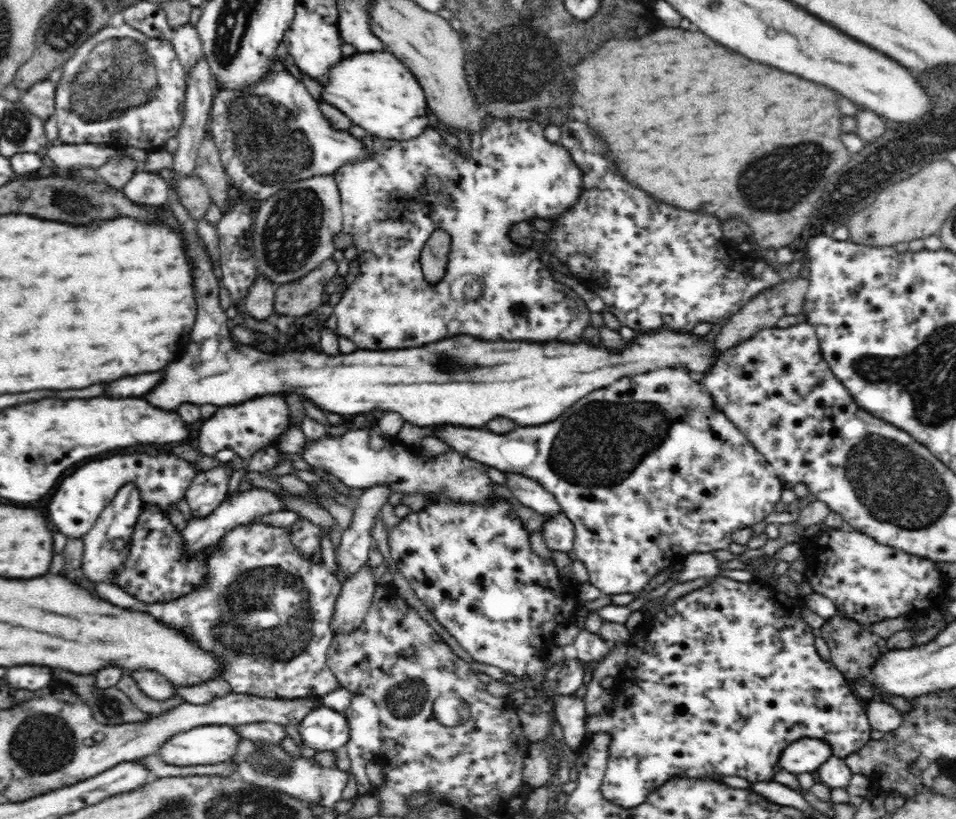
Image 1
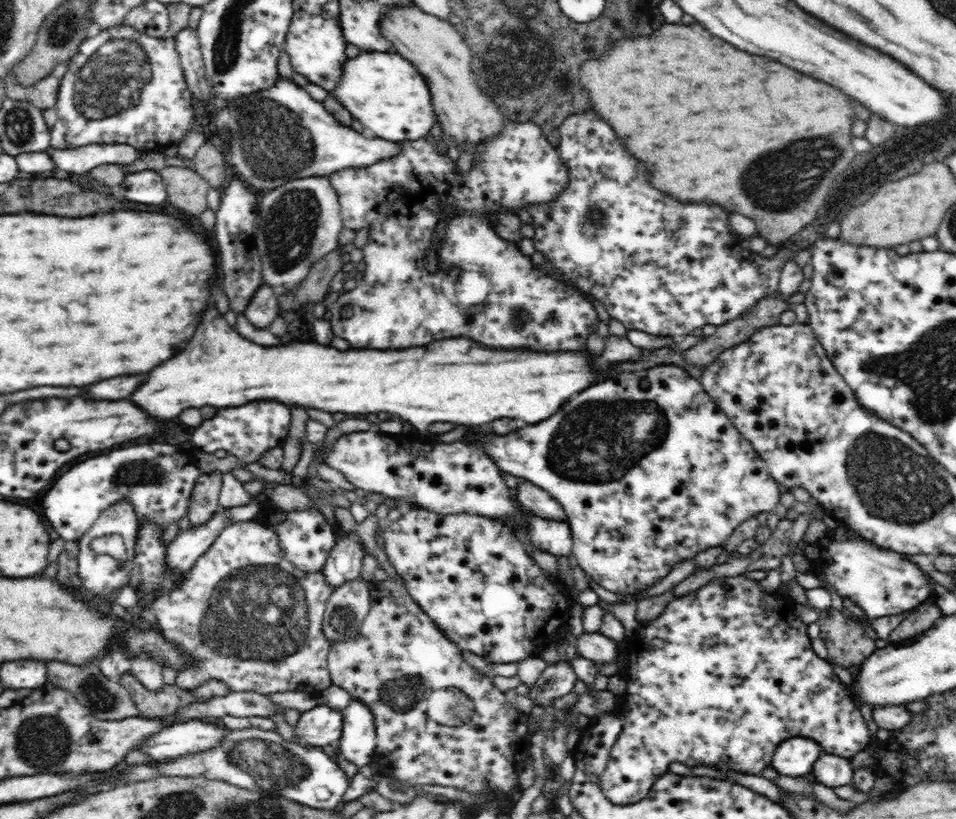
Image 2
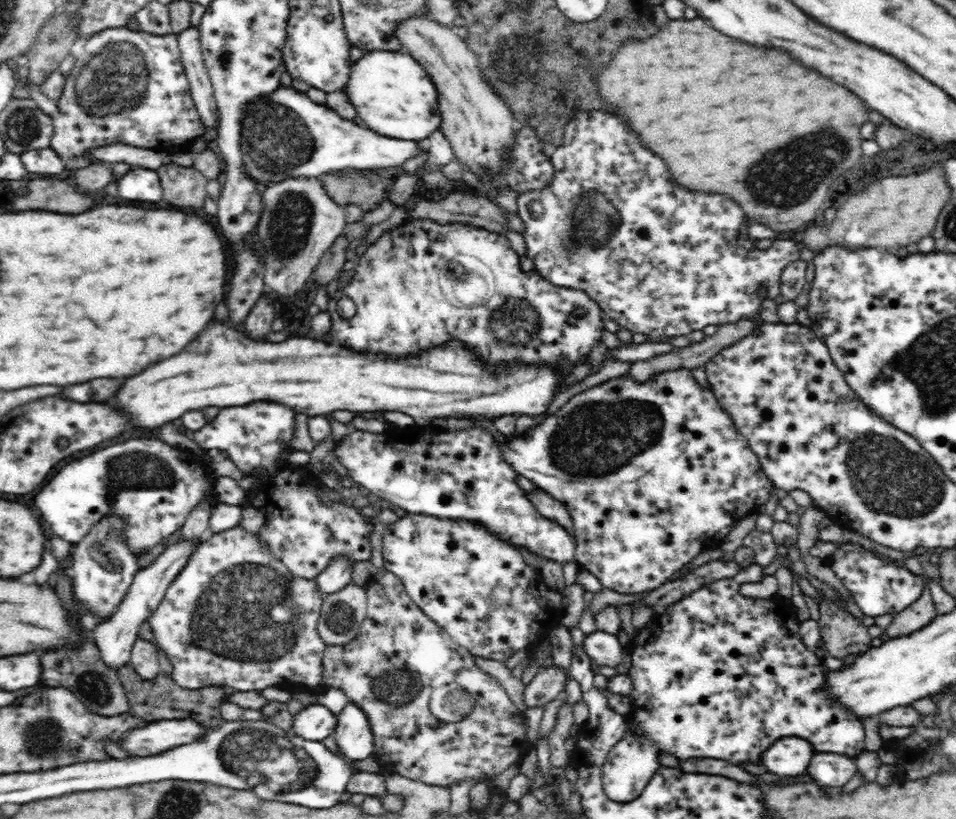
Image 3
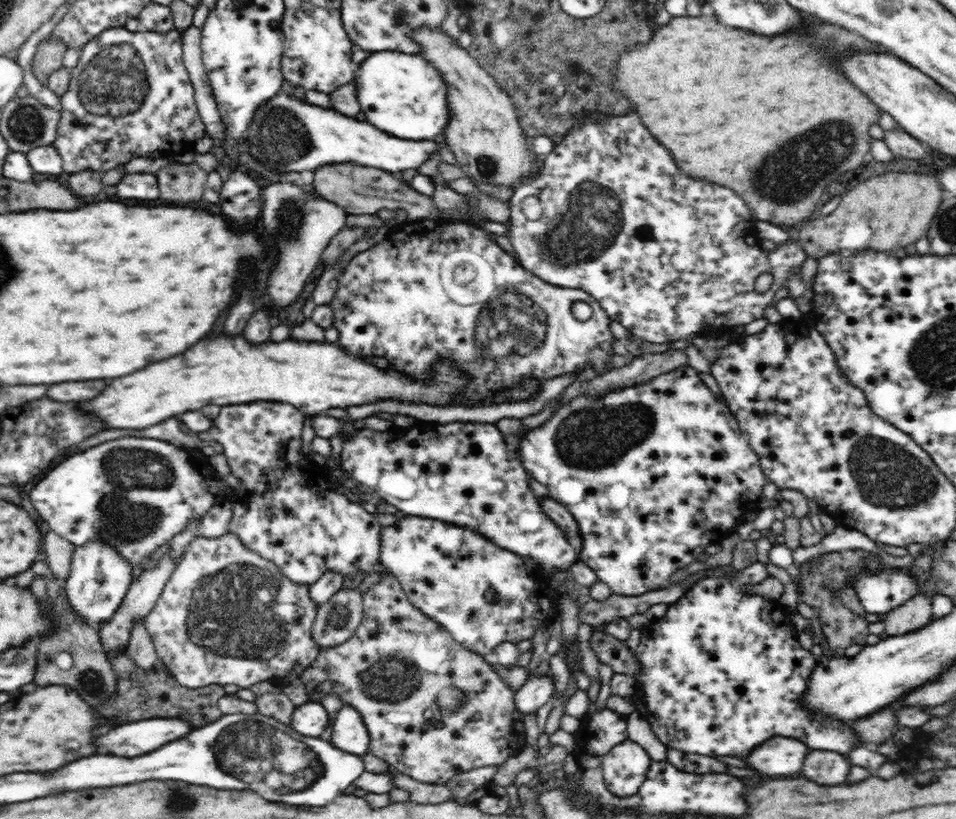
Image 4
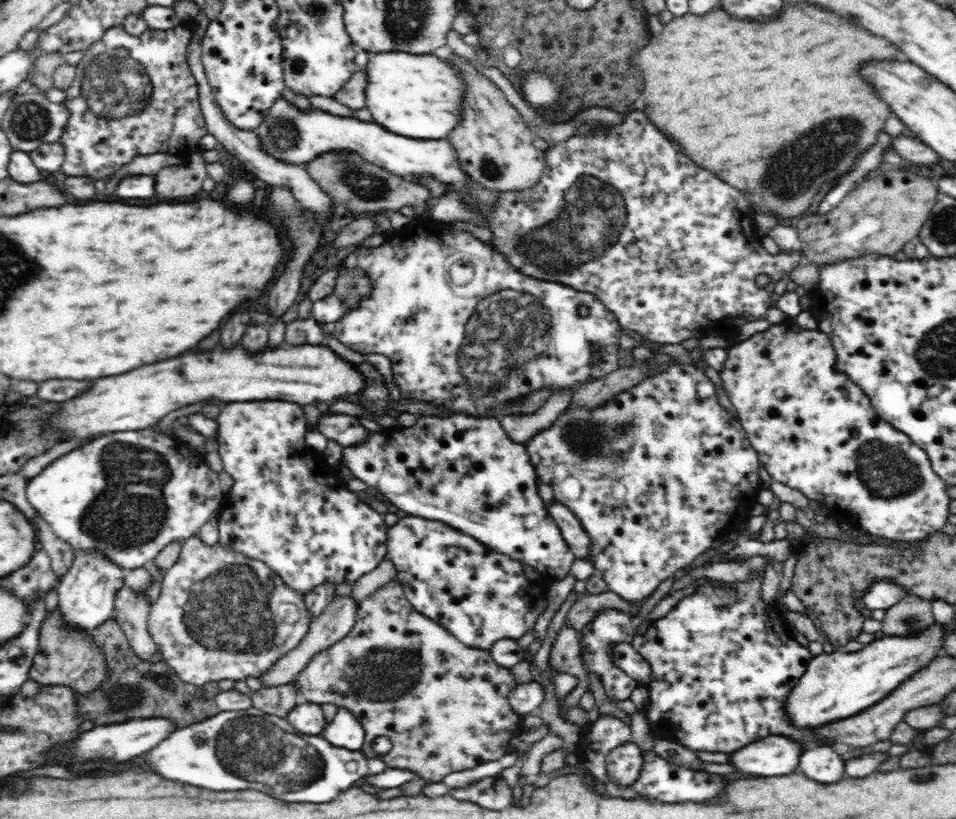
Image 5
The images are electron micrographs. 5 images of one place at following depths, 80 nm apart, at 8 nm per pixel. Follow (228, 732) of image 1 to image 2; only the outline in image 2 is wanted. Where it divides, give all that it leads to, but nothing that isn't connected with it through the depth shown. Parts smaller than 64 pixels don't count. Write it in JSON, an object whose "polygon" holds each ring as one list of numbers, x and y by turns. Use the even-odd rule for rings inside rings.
{"polygon":[[177,721,146,737,137,748,154,760,172,760,173,757,184,756,188,752,206,752,208,748,216,748,221,736,220,726,214,723]]}

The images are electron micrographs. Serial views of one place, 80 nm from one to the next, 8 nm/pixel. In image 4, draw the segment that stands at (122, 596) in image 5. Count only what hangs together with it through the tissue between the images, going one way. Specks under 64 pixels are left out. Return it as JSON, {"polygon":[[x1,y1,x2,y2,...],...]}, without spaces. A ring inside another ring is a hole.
{"polygon":[[142,620,134,622,134,628,130,630,130,641,126,651,143,670,155,668,156,664,162,661,157,655,152,637]]}

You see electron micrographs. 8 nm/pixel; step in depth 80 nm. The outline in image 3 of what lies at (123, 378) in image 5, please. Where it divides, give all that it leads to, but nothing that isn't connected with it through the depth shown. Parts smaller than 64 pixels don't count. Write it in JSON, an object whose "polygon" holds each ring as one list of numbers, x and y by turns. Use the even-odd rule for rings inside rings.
{"polygon":[[212,320,212,328,208,328,208,332,204,332,204,336,200,336,200,340,196,340,196,344,190,344,188,350,190,352,180,352,180,356,172,356,168,360,162,360,150,368,146,368,142,374,132,376,126,380,126,384,122,386,122,390,116,394,114,398,114,406,120,406,122,410,126,410,132,416,132,424,134,426,142,426,142,428,156,428,162,426,170,420,180,418,186,410,200,410,204,406,218,406,218,408,226,408,226,406,244,406,250,402,270,401,280,403,295,410,296,413,304,413,309,417,327,415,334,410,350,410,355,414,362,412,378,412,378,410,390,410,390,412,404,412,414,419,415,425,427,426,433,418,490,418,491,420,500,418,501,416,538,416,544,414,550,406,550,402,560,394,563,390,560,389,562,374,568,374,568,370,564,372,552,372,552,368,528,368,528,372,512,372,512,376,496,376,496,372,492,372,492,376,488,376,488,372,480,372,480,368,476,368,476,360,472,360,472,356,464,356,465,348,440,348,440,352,432,352,432,356,428,356,428,360,420,360,420,364,416,364,416,360,412,360,412,364,400,364,400,360,380,360,380,356,364,356,364,352,352,352,352,349,346,350,340,344,325,343,320,340,310,340,310,338,287,338,284,342,270,344,270,342,256,342,250,340,248,336,236,332,234,328,230,328,224,322,216,322]]}

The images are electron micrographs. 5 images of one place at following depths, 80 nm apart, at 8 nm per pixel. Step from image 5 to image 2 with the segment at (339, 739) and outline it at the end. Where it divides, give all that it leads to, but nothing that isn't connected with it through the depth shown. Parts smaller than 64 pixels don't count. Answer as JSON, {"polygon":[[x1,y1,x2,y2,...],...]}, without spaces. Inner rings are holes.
{"polygon":[[353,698,344,709,341,711,342,736,338,742,341,754,363,771,373,762,376,750,375,717,360,699]]}

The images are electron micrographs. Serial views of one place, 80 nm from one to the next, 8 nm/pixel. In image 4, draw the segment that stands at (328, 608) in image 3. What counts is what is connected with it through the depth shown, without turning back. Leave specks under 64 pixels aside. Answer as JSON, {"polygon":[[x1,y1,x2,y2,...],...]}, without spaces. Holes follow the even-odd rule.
{"polygon":[[341,589,319,606,312,625,312,639,321,649,339,646,354,636,363,616,363,594,358,589]]}

